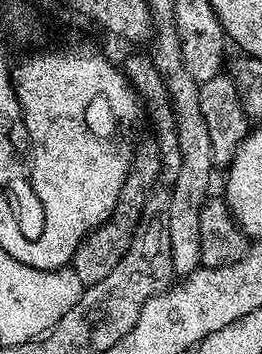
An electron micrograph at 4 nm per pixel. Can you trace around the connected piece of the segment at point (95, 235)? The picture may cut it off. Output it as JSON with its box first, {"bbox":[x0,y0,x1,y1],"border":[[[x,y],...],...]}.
{"bbox":[69,138,163,288],"border":[[[150,138],[147,139],[141,140],[137,145],[134,144],[131,167],[127,171],[125,185],[121,185],[121,197],[117,197],[117,205],[113,209],[113,213],[100,227],[93,229],[85,236],[81,245],[77,245],[75,256],[71,258],[69,266],[71,270],[77,273],[77,277],[82,281],[84,288],[97,285],[97,281],[109,277],[109,273],[113,269],[117,269],[121,257],[125,257],[125,253],[129,253],[129,245],[137,233],[139,221],[148,206],[147,198],[150,197],[155,183],[157,184],[159,168],[163,166],[159,144]]]}

